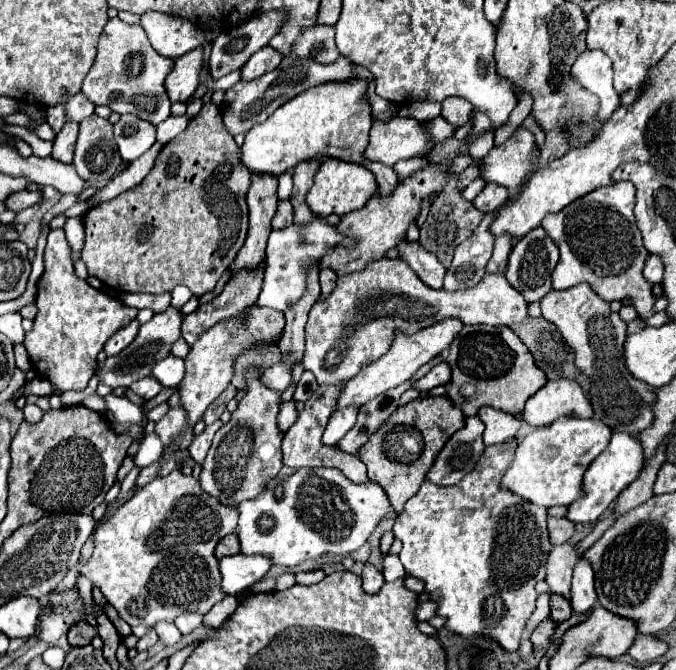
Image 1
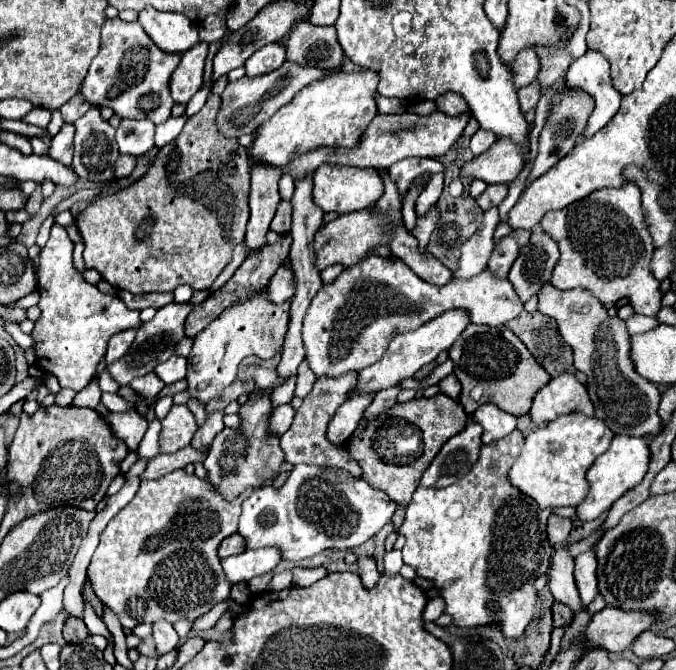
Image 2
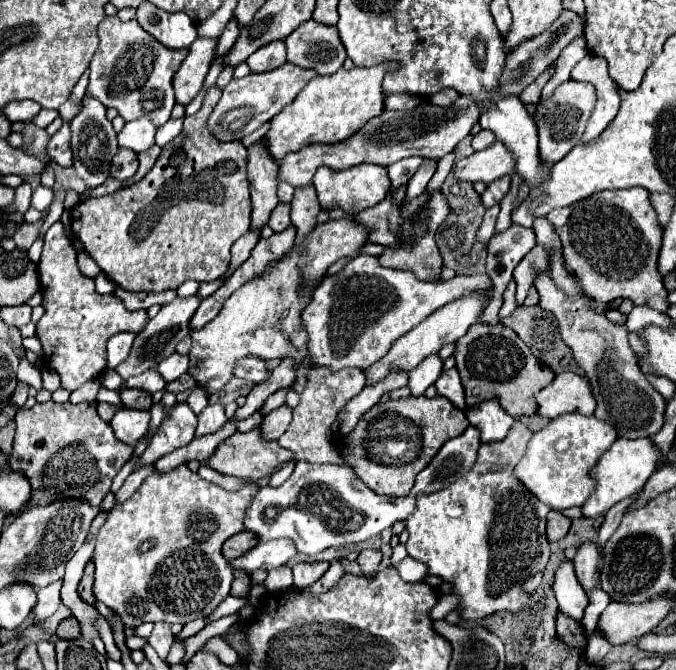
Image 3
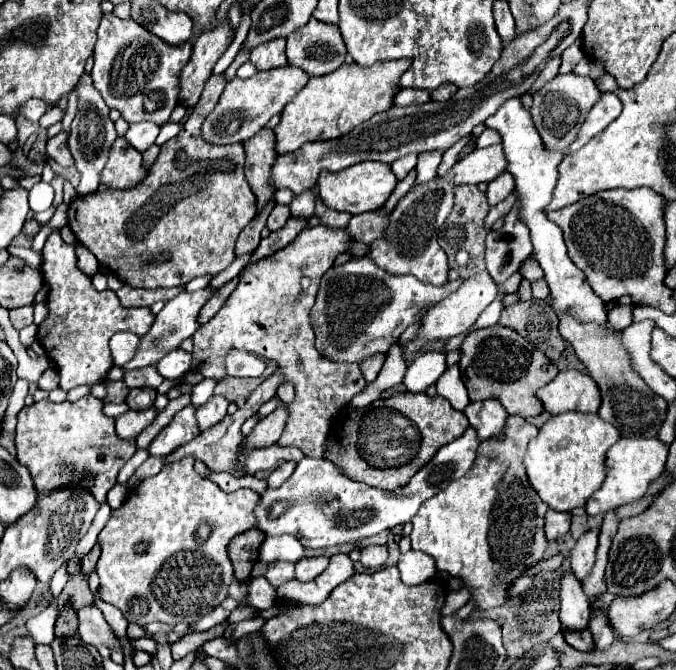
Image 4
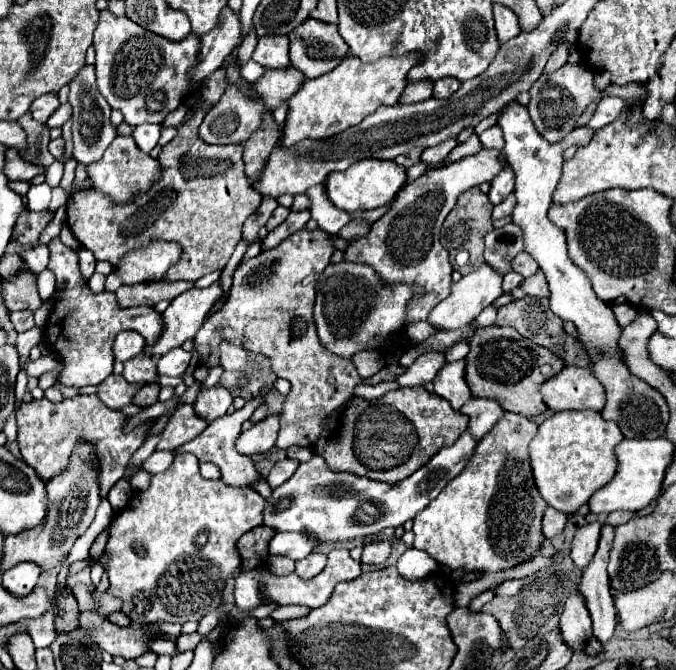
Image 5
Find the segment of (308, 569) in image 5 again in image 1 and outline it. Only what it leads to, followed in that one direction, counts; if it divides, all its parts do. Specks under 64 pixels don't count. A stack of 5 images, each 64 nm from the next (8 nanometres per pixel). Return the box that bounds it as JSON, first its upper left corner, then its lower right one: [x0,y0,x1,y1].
[296,570,326,584]

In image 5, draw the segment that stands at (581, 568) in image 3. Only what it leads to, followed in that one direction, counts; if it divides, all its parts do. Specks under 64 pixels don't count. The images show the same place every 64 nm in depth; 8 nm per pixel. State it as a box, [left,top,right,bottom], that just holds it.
[570,522,602,568]

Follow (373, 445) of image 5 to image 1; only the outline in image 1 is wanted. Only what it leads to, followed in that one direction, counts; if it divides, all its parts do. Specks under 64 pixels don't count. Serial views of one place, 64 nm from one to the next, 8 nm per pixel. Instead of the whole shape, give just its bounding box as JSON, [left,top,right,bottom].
[358,396,464,514]

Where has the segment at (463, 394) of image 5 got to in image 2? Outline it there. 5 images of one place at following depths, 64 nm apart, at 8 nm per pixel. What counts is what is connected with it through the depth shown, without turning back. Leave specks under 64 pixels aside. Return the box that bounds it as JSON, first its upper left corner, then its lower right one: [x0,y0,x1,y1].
[438,374,460,402]

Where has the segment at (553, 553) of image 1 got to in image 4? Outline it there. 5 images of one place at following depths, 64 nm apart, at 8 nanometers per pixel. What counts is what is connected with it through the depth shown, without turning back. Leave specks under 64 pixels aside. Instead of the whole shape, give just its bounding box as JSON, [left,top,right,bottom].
[560,574,590,632]

